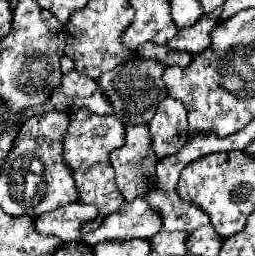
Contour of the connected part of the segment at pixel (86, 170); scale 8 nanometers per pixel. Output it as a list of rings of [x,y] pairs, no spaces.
[[[79,109],[79,113],[69,115],[69,129],[63,141],[63,157],[67,165],[73,169],[73,177],[79,189],[79,201],[91,203],[99,209],[99,221],[95,225],[85,225],[83,235],[89,233],[91,229],[99,227],[101,219],[119,209],[123,205],[123,195],[119,193],[115,185],[115,173],[109,161],[109,153],[119,149],[125,143],[125,125],[117,117],[95,117],[93,113],[87,113],[87,109]]]

